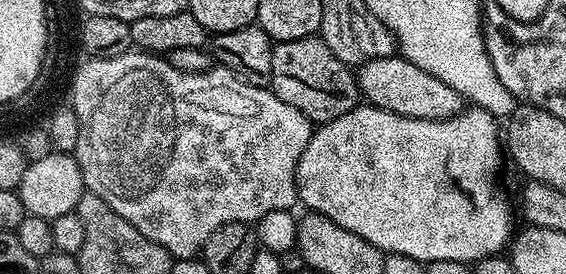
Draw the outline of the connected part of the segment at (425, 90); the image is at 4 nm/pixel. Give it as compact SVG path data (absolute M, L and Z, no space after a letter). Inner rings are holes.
M403 56L363 62L355 75L356 84L360 87L363 101L367 105L394 112L398 116L433 122L452 118L466 106L466 100L454 88L450 88L450 84L438 80L438 76L430 76L430 72L418 68L418 64L410 64L410 60Z

